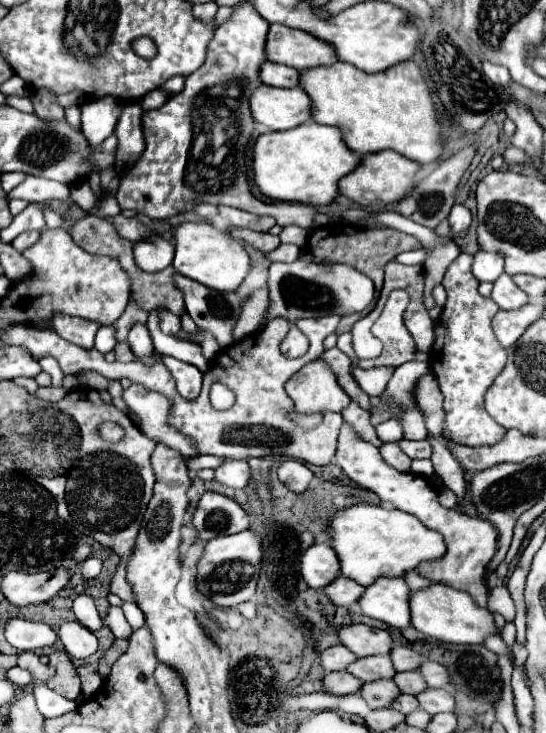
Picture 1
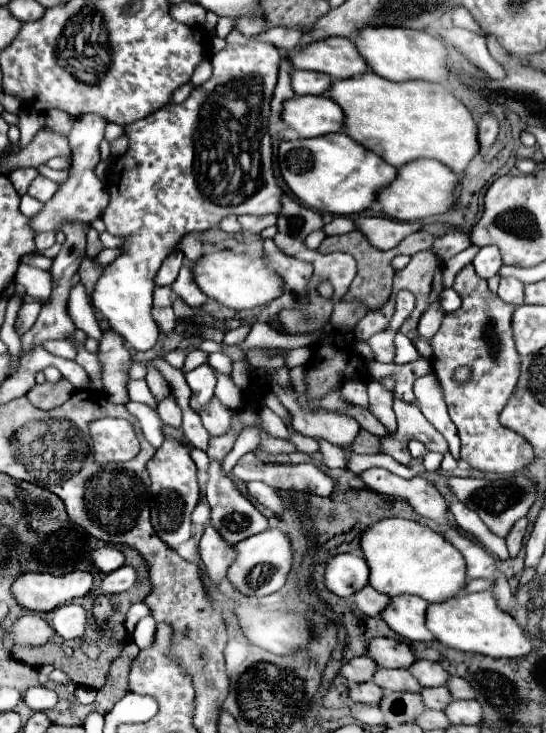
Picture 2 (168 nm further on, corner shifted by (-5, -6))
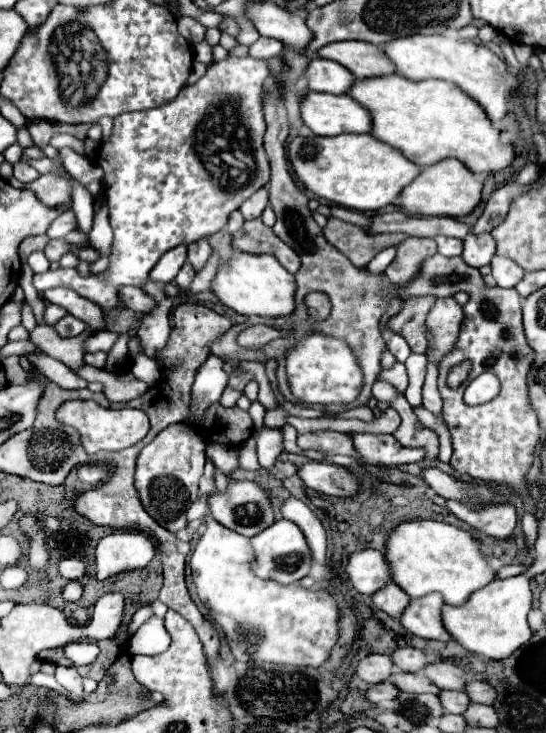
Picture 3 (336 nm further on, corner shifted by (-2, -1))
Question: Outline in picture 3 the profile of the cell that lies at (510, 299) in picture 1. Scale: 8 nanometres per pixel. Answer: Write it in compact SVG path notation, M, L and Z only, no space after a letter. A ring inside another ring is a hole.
M494 256L490 266L492 266L492 276L500 288L514 288L524 278L524 270L510 258Z

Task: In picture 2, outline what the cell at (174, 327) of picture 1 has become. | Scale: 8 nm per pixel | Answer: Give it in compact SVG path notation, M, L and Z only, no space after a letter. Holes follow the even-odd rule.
M153 307L151 315L153 315L159 331L165 331L165 333L173 331L173 327L175 327L175 313L173 313L171 307Z

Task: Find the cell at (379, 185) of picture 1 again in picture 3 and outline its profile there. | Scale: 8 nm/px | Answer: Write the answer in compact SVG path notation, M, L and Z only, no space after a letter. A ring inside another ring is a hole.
M448 158L422 168L422 174L418 174L418 178L414 178L414 182L410 182L406 190L402 190L396 204L410 214L462 218L470 214L474 206L480 202L480 190L482 190L482 182L460 160Z

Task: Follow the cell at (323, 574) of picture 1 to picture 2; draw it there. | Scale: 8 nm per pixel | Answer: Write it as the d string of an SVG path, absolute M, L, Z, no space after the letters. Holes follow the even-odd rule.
M357 553L335 555L325 571L325 585L339 597L351 597L369 583L369 567Z

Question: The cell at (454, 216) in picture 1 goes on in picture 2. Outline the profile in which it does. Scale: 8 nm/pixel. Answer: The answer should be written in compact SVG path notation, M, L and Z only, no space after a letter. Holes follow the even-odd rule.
M455 231L455 233L449 233L449 235L437 237L437 239L435 239L435 245L433 245L433 251L435 251L435 255L445 263L445 261L449 261L451 257L455 257L457 253L465 251L469 245L471 245L471 243L469 243L467 233Z

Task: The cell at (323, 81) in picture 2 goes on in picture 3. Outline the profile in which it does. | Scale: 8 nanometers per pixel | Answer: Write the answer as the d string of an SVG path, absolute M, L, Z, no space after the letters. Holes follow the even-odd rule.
M314 58L306 68L308 88L312 92L328 92L328 94L346 94L346 90L356 80L344 66L338 62L330 62L324 58Z

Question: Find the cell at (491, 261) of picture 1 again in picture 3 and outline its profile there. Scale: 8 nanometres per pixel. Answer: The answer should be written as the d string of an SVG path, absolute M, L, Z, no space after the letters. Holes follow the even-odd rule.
M468 234L466 236L462 258L468 266L482 268L482 266L490 264L494 254L496 254L496 242L494 242L492 234L480 234L480 236Z

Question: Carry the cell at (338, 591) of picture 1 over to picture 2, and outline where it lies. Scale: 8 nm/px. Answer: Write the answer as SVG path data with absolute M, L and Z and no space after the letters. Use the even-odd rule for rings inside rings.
M365 587L359 591L359 595L353 595L353 601L357 603L357 607L369 615L369 617L379 617L383 613L383 609L391 603L389 595L383 595L379 591L375 591L373 587Z

